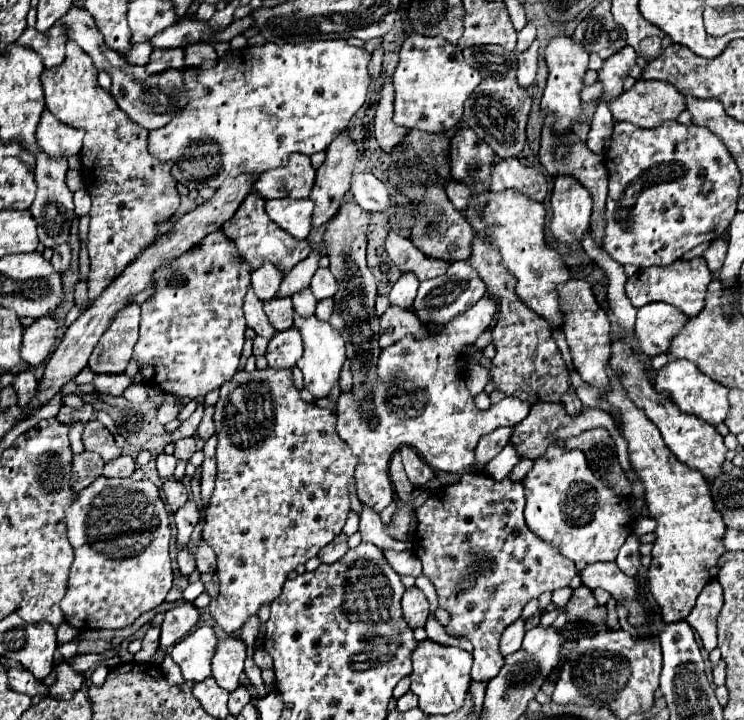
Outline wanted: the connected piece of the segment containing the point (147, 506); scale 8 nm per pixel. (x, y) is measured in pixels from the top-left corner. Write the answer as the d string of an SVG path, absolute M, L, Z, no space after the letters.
M95 478L81 494L65 508L67 538L73 546L75 560L69 568L67 592L61 600L65 620L77 630L95 628L125 628L141 614L157 608L173 584L173 568L169 558L171 526L159 490L151 480L135 482L131 478Z

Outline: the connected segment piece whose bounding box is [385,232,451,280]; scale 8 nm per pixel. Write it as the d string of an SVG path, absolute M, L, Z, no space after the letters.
M389 234L387 238L387 254L395 262L395 266L401 272L413 272L419 280L425 278L437 278L445 274L451 266L449 260L439 260L439 258L429 258L425 256L419 248L415 248L407 238L399 234Z

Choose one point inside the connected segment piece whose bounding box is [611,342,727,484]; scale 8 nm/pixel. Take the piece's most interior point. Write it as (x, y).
(693, 441)

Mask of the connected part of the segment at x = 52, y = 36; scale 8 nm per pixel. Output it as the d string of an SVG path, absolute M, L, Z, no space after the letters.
M55 22L47 32L27 28L17 40L17 44L29 46L31 50L35 50L41 56L45 68L55 68L57 64L63 62L65 42L67 42L65 26L61 26L59 22Z

